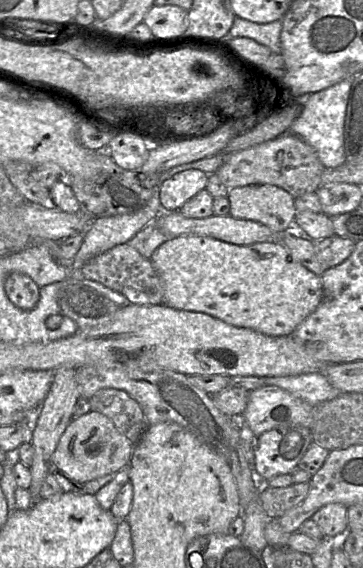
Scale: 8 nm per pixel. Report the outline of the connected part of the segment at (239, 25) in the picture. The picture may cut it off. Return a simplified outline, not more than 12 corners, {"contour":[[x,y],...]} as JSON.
{"contour":[[235,17],[227,39],[250,38],[281,54],[282,20],[259,24]]}

